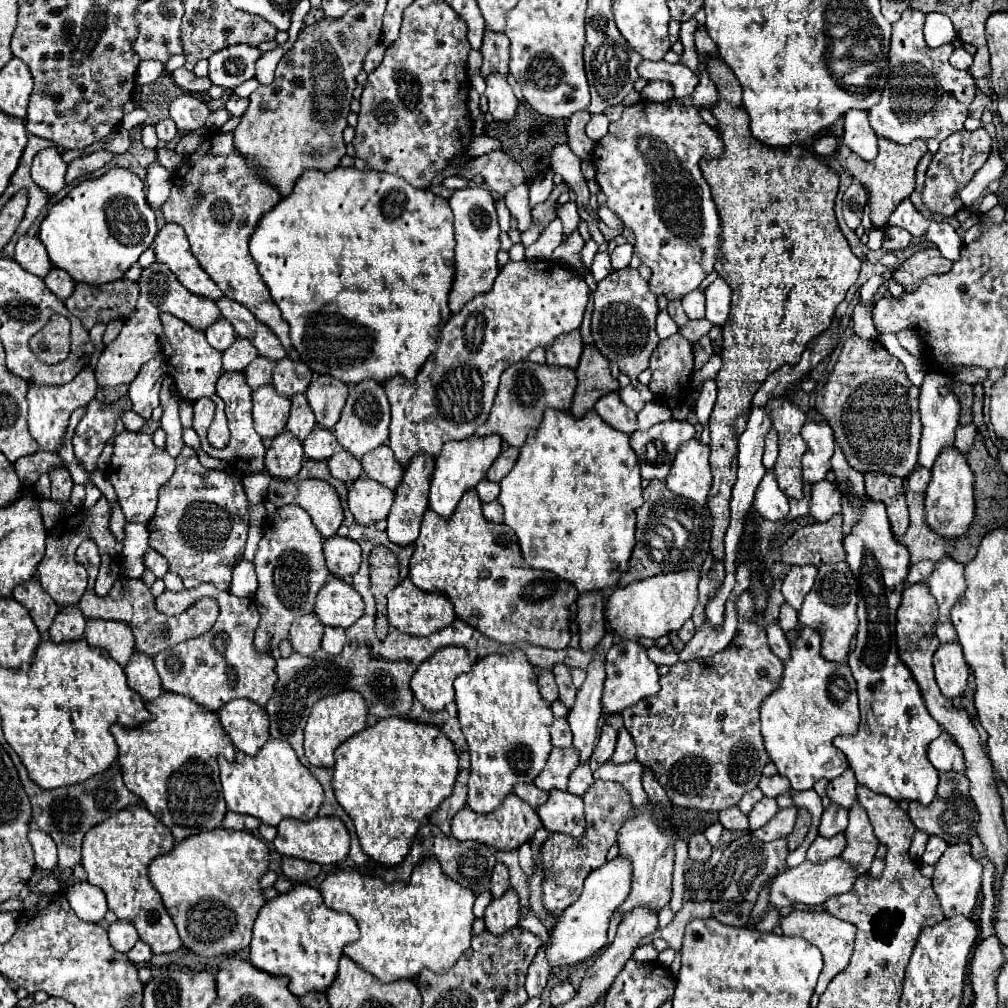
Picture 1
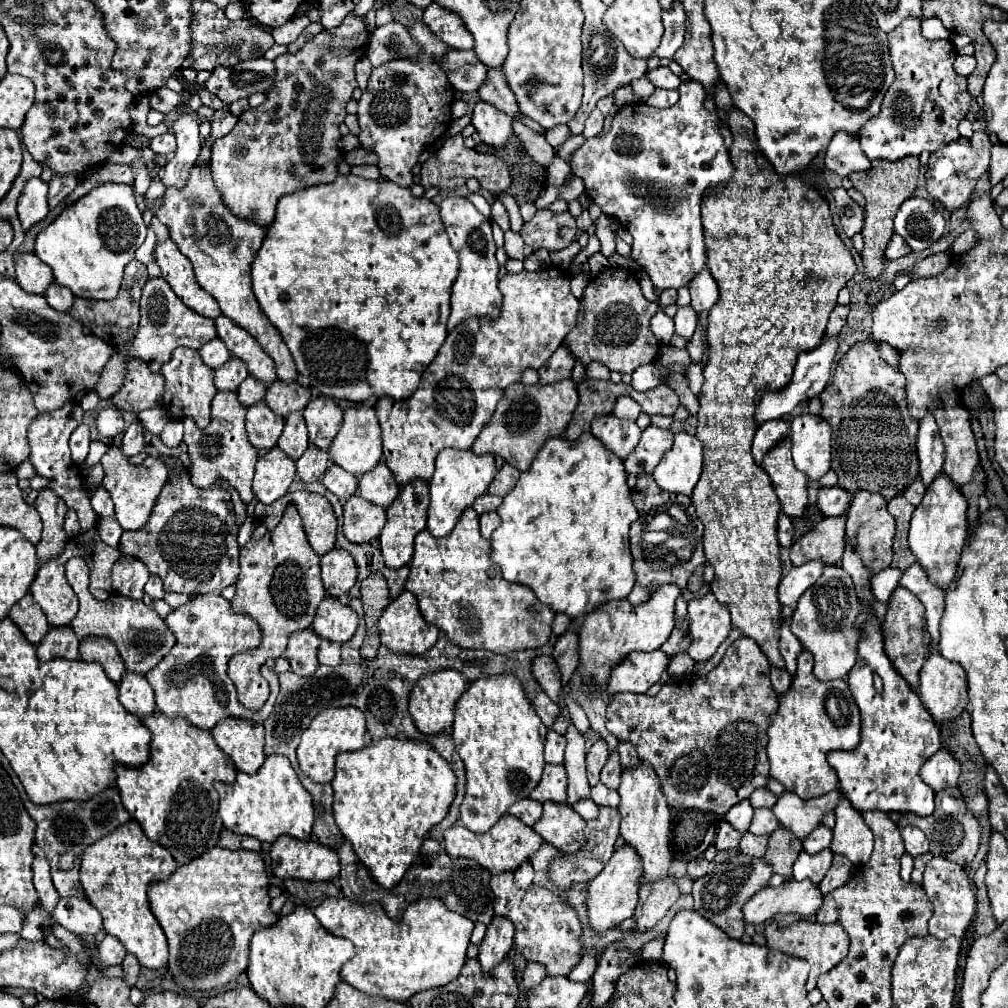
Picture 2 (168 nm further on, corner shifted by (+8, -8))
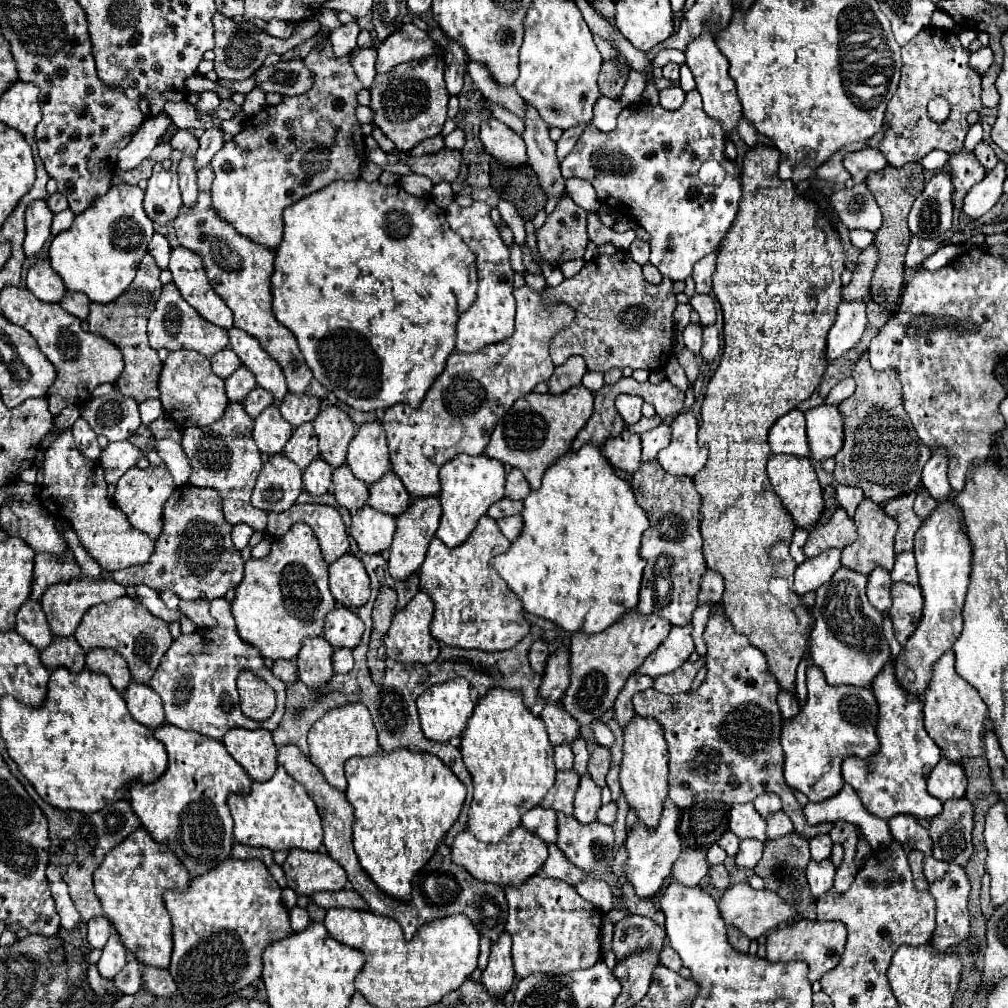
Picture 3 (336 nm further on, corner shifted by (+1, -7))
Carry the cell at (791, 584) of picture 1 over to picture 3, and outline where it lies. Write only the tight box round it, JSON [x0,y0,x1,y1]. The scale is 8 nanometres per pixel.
[794,549,840,595]

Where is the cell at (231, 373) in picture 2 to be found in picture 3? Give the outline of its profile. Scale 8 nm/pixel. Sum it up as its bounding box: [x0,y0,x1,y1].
[226,367,256,403]

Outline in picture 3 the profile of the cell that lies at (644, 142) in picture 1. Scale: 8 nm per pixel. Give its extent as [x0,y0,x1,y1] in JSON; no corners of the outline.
[560,89,740,281]

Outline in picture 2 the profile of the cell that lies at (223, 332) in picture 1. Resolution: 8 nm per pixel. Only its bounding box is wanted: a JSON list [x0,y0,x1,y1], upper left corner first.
[199,338,231,368]

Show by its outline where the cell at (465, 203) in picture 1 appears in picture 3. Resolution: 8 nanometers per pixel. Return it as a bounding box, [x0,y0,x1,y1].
[448,201,516,353]

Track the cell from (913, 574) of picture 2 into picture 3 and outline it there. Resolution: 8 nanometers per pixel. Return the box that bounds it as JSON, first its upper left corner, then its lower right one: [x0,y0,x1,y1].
[890,551,918,585]

